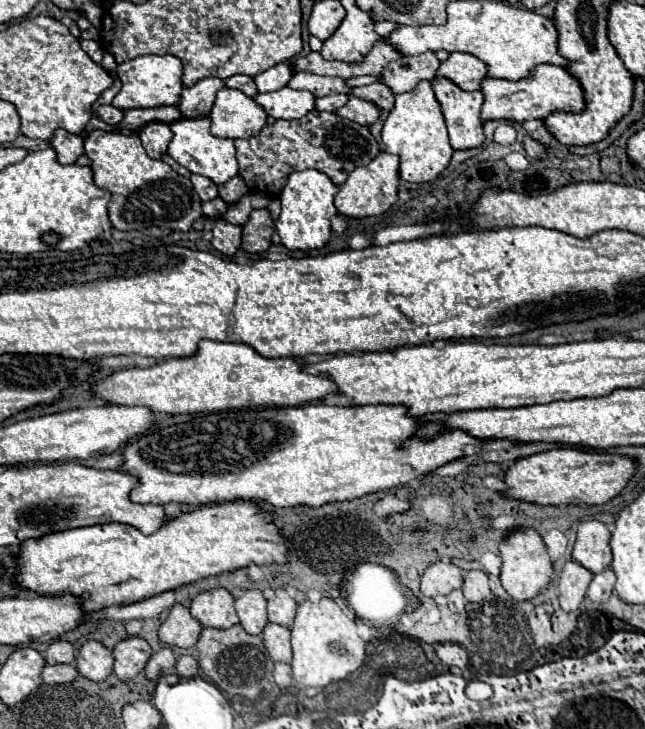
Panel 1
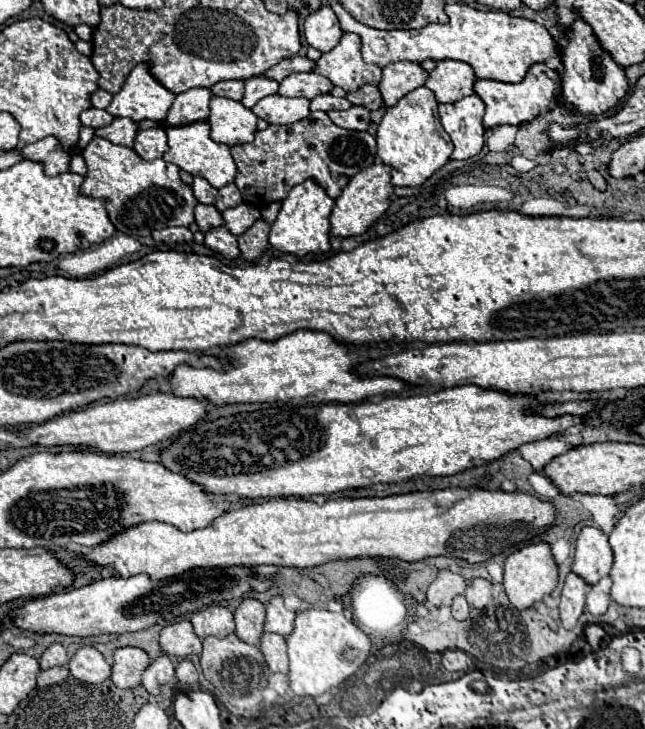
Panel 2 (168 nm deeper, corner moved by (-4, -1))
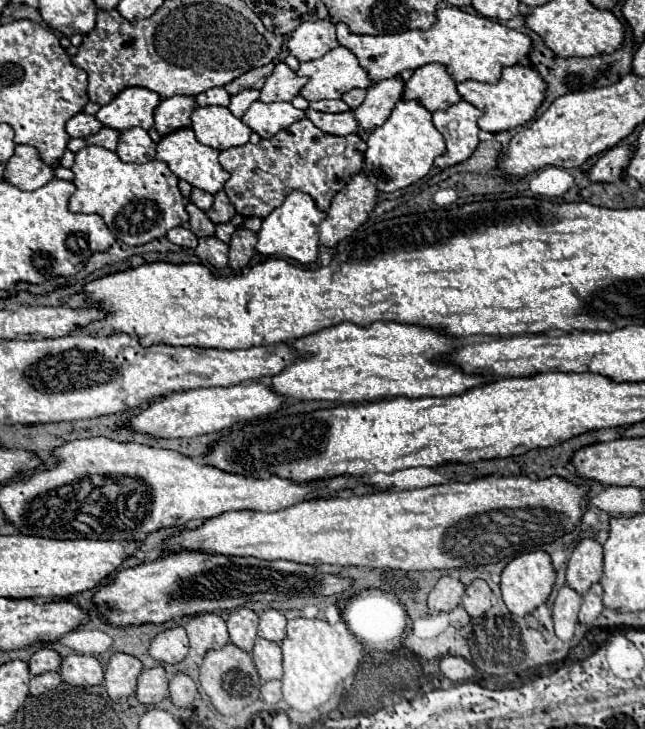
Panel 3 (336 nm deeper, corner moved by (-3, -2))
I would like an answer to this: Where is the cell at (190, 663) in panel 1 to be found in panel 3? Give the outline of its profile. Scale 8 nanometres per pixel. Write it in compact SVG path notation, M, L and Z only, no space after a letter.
M177 673L169 681L169 697L175 707L179 709L191 709L193 701L197 697L197 687L193 679L185 673Z

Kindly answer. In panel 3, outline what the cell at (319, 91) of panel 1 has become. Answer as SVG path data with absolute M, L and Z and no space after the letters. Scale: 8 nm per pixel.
M275 61L273 73L265 79L265 87L261 89L259 101L263 103L275 103L275 101L291 101L295 95L299 95L301 87L309 79L297 77L295 71L291 71L283 61Z

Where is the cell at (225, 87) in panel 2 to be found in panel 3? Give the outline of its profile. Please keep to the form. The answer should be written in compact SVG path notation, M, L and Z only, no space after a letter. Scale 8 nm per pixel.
M213 87L209 91L203 91L195 97L195 103L199 107L209 107L209 105L219 105L219 107L227 107L229 105L231 95L223 89L223 87Z

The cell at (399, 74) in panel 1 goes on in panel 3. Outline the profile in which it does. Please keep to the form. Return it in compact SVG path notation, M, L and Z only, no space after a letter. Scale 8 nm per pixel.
M397 77L383 79L379 83L375 83L375 87L367 89L367 97L361 103L361 107L353 109L353 117L357 121L359 135L371 133L373 129L381 127L387 121L387 117L391 115L395 103L401 99L401 95L403 95L403 81L399 81Z

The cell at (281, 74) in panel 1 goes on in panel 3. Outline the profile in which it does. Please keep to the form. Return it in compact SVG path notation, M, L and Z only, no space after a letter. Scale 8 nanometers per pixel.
M247 89L247 91L241 91L241 93L233 95L231 101L229 101L229 105L227 105L227 109L229 109L235 117L241 117L241 115L249 109L249 105L251 105L253 101L257 101L257 99L259 99L259 91Z

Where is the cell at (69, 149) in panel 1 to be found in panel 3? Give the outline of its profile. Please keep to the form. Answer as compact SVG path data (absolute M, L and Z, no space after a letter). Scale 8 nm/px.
M17 145L13 157L5 165L5 179L21 191L33 191L53 179L53 169L39 159L33 147Z

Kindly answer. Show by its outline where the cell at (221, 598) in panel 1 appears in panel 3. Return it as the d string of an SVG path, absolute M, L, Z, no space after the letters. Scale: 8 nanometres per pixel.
M203 613L191 617L189 623L185 625L185 631L189 637L189 647L201 657L211 649L221 649L229 643L227 625L215 613Z

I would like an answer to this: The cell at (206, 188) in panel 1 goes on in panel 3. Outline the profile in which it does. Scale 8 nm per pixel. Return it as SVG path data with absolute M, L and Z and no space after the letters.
M193 189L191 191L191 197L189 197L201 211L207 211L207 209L211 209L211 205L213 205L213 195L209 195L209 193L205 193L205 191L201 191L201 189Z

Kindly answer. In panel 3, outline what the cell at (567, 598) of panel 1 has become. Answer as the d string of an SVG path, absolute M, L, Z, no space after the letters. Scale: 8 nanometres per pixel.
M561 587L555 603L553 603L553 623L555 623L555 633L561 641L571 641L575 627L577 627L577 613L581 607L581 595L573 591L571 587Z

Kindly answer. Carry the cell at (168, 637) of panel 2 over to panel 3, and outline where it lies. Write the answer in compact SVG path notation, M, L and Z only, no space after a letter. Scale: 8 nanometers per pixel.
M183 627L157 633L149 647L149 655L159 663L179 663L189 653L189 639Z

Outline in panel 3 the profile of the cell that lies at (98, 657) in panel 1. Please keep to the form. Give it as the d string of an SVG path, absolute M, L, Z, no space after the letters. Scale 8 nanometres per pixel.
M71 653L61 663L61 677L73 687L89 687L103 683L103 667L93 655Z

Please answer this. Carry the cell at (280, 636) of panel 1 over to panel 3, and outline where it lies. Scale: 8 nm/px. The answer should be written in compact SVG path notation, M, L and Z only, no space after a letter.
M257 637L255 647L253 647L253 661L257 667L257 673L261 681L271 681L271 679L281 679L283 675L283 655L281 647L273 641Z

